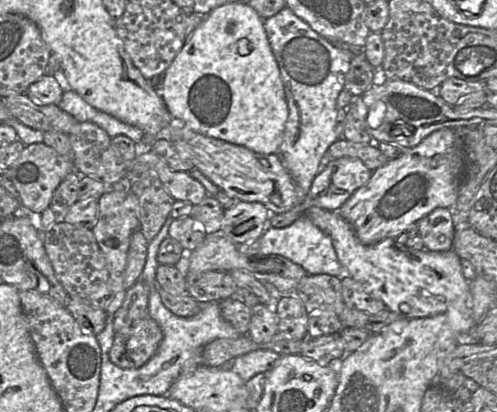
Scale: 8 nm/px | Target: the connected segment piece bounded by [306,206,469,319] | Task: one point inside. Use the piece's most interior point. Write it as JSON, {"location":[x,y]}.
{"location":[412,283]}

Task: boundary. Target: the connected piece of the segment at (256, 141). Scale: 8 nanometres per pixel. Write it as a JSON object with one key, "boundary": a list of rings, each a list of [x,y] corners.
{"boundary":[[[228,3],[212,10],[187,38],[161,76],[157,91],[170,114],[184,121],[192,130],[246,147],[256,153],[278,153],[289,107],[280,69],[264,28],[264,19],[247,3]]]}

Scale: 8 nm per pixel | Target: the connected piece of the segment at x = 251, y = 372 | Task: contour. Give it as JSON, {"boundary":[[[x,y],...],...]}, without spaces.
{"boundary":[[[258,349],[235,357],[225,367],[238,374],[246,382],[258,373],[268,372],[279,357],[280,355],[274,351]]]}

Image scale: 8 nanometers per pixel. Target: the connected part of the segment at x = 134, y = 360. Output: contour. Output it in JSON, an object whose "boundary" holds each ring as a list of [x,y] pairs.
{"boundary":[[[146,316],[114,334],[109,358],[120,368],[139,368],[156,353],[162,339],[159,324]]]}

